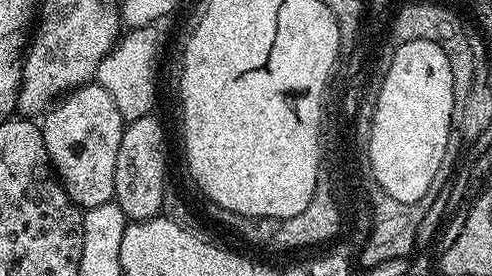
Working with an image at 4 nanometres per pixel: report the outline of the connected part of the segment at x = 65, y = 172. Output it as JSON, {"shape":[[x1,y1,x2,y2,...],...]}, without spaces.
{"shape":[[96,83,79,85,41,118,40,128,51,166,79,209,85,211,114,201,116,151,120,151,124,122,104,87]]}

